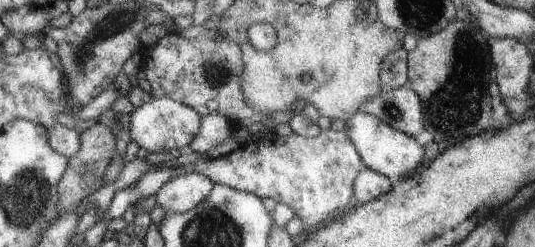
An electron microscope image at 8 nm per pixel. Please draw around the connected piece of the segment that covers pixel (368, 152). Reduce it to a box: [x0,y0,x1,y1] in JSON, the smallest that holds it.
[344,111,423,179]

